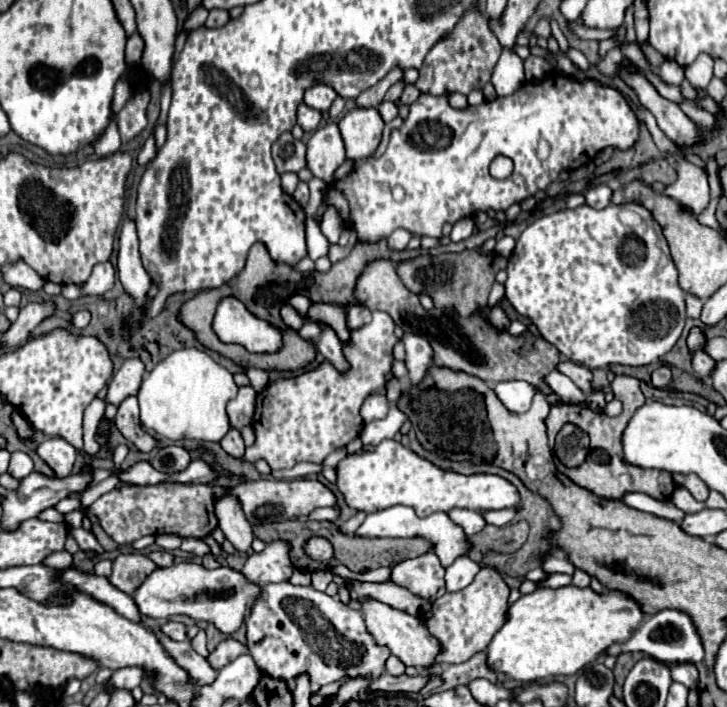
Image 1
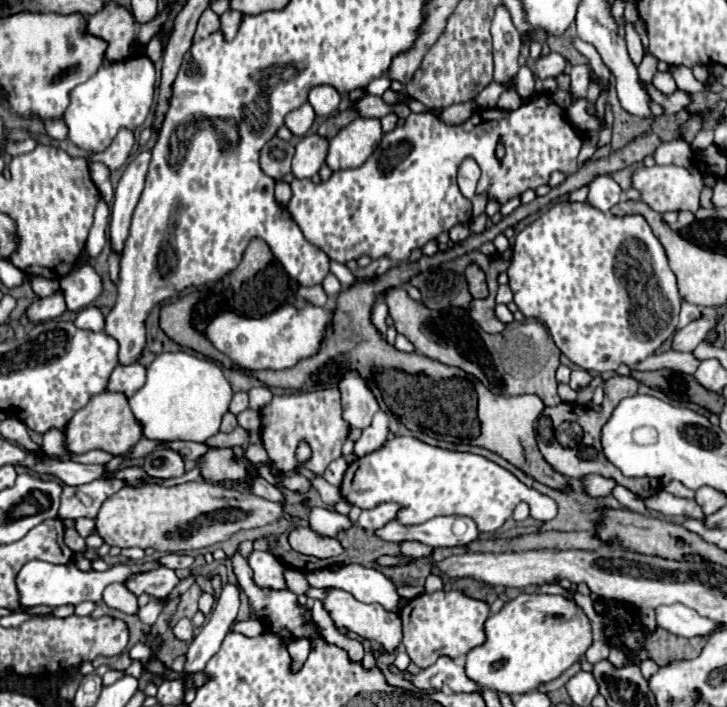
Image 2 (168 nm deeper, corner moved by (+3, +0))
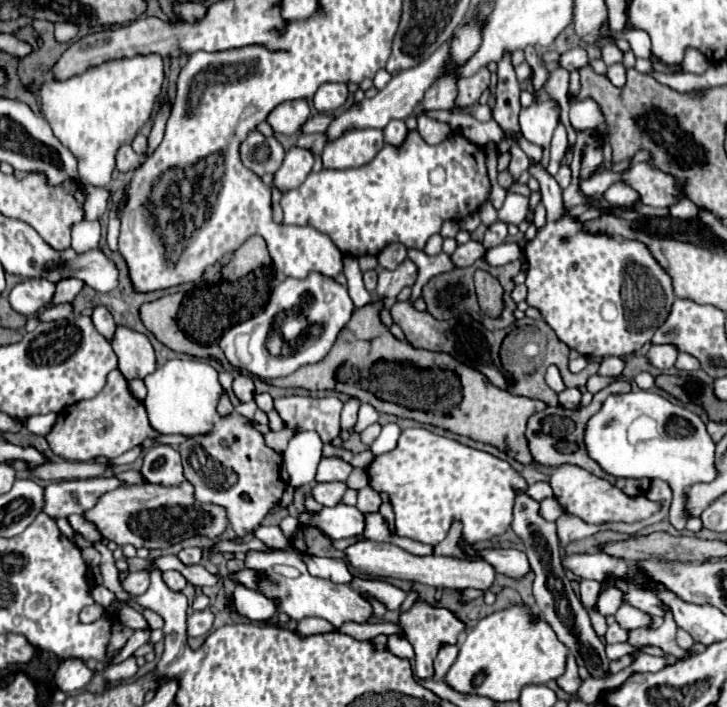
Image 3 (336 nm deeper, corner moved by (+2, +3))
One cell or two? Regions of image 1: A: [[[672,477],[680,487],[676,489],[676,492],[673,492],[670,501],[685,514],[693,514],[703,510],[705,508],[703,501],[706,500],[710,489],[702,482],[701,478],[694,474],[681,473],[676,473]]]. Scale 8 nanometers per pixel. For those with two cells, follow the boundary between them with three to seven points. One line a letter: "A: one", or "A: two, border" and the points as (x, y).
A: two, border (680, 487), (684, 487), (695, 499), (702, 501)

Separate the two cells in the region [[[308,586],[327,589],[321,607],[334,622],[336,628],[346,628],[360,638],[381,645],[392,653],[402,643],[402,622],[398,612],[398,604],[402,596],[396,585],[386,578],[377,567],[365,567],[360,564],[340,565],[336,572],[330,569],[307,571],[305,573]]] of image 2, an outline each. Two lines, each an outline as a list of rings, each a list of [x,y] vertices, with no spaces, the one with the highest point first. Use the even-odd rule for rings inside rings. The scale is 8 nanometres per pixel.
[[[360,564],[340,565],[336,572],[330,569],[307,571],[308,586],[317,589],[340,589],[352,594],[356,600],[365,604],[378,603],[390,612],[398,612],[402,596],[396,585],[386,578],[377,567]]]
[[[327,589],[324,600],[321,600],[321,607],[327,615],[330,615],[337,629],[346,628],[349,632],[356,633],[360,638],[381,645],[389,653],[392,653],[402,643],[402,622],[399,613],[386,611],[378,603],[365,604],[344,590]]]

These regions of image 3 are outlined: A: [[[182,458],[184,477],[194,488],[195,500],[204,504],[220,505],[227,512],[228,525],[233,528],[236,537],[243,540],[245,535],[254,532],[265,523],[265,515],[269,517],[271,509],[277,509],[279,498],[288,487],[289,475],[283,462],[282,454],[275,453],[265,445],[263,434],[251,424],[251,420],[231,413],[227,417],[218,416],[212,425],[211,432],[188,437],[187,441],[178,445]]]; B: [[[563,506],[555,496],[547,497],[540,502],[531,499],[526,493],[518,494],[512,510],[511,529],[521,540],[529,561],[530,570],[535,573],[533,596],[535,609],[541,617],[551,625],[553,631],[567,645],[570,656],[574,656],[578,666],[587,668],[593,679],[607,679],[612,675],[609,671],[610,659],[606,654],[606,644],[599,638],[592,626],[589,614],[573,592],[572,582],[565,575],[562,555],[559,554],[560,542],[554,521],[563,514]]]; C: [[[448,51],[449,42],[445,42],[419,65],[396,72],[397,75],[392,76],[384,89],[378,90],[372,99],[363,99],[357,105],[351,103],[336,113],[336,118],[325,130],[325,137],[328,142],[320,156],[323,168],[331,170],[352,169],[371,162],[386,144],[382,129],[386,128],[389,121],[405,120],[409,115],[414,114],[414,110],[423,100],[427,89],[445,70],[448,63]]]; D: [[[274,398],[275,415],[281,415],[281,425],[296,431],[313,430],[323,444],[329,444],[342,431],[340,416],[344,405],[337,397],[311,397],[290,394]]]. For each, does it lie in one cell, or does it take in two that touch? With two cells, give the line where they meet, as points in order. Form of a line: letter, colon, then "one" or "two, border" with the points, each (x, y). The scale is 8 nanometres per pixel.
A: one
B: two, border (540, 502), (538, 511), (547, 520), (553, 522)
C: two, border (381, 129), (372, 127), (348, 128), (335, 139), (328, 140)
D: one

